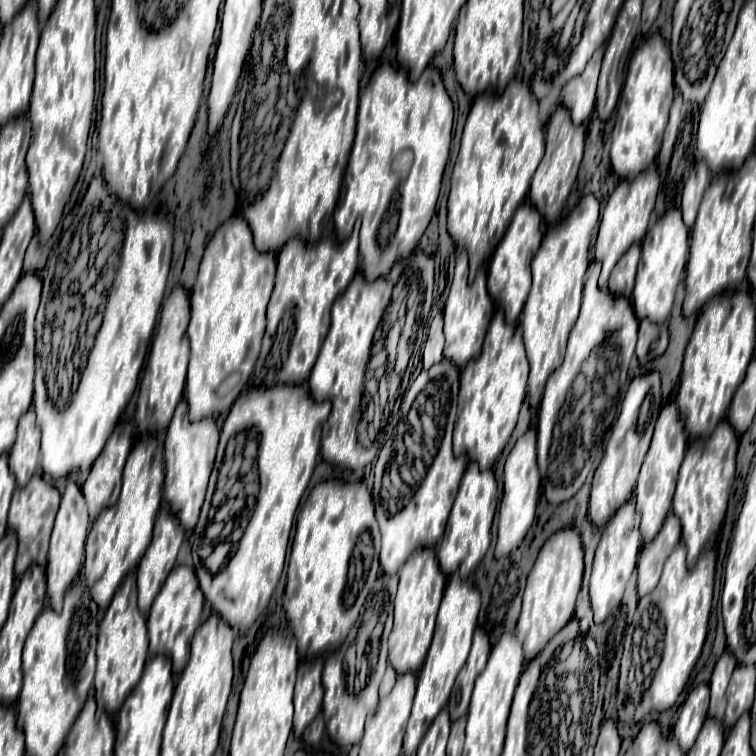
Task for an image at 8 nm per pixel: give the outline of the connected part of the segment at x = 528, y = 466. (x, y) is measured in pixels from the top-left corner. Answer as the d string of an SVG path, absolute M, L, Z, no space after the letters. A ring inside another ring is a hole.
M530 426L516 440L512 452L506 458L506 466L504 466L504 496L498 508L498 544L496 544L498 558L510 554L510 550L518 548L520 542L524 540L528 528L534 522L538 490L540 490L540 474L536 466L536 428Z

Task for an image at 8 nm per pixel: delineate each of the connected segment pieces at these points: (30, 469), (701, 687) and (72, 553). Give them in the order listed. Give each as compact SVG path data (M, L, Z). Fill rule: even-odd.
M32 408L20 416L16 442L8 458L10 470L16 476L16 484L24 486L28 478L32 478L32 474L36 472L40 460L40 428L36 426L36 416Z
M698 684L688 692L686 700L678 708L678 720L672 734L684 752L690 750L696 734L700 732L700 726L704 724L708 714L708 696L708 684Z
M68 480L66 488L62 492L60 508L56 512L54 530L52 530L52 538L50 538L48 568L46 568L46 572L48 572L48 604L54 610L60 610L64 592L70 586L70 582L78 576L78 570L84 562L84 540L88 534L88 526L90 526L90 518L88 518L88 510L84 504L84 496L82 496L80 488L72 480Z

